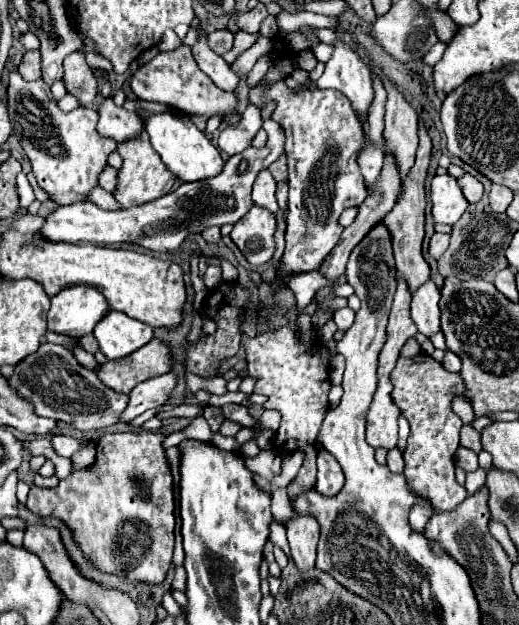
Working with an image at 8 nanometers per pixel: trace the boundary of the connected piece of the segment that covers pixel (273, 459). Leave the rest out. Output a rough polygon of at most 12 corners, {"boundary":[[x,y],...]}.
{"boundary":[[259,452],[247,468],[267,480],[281,474],[281,454]]}

